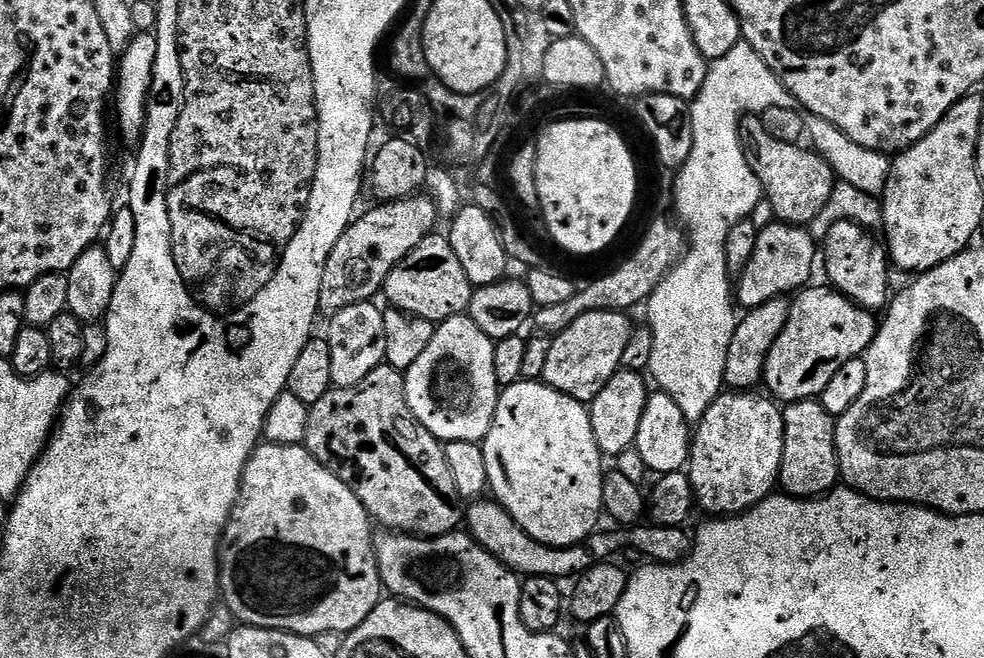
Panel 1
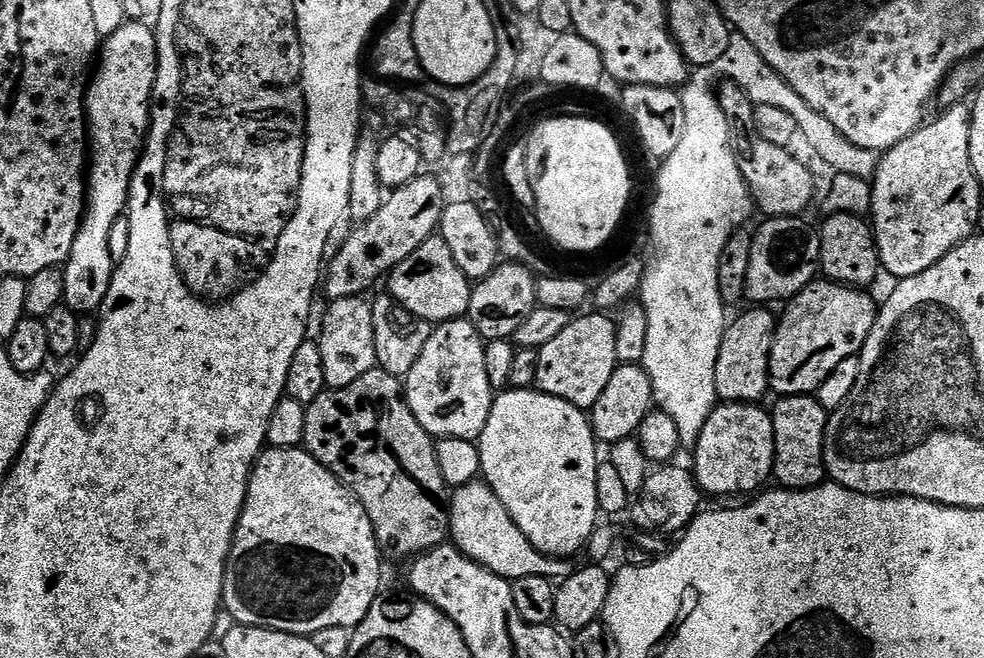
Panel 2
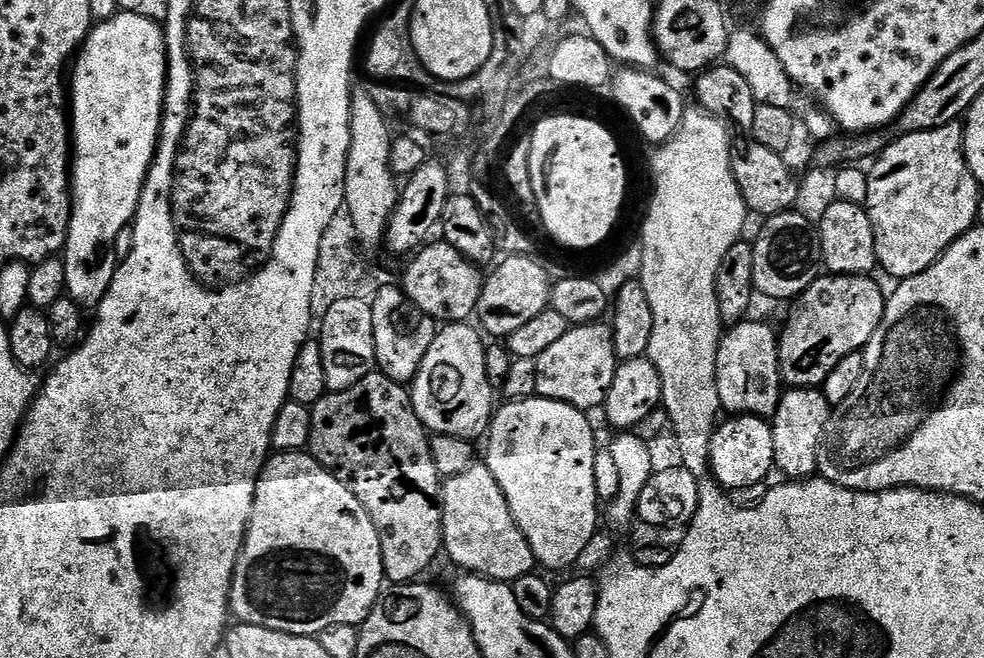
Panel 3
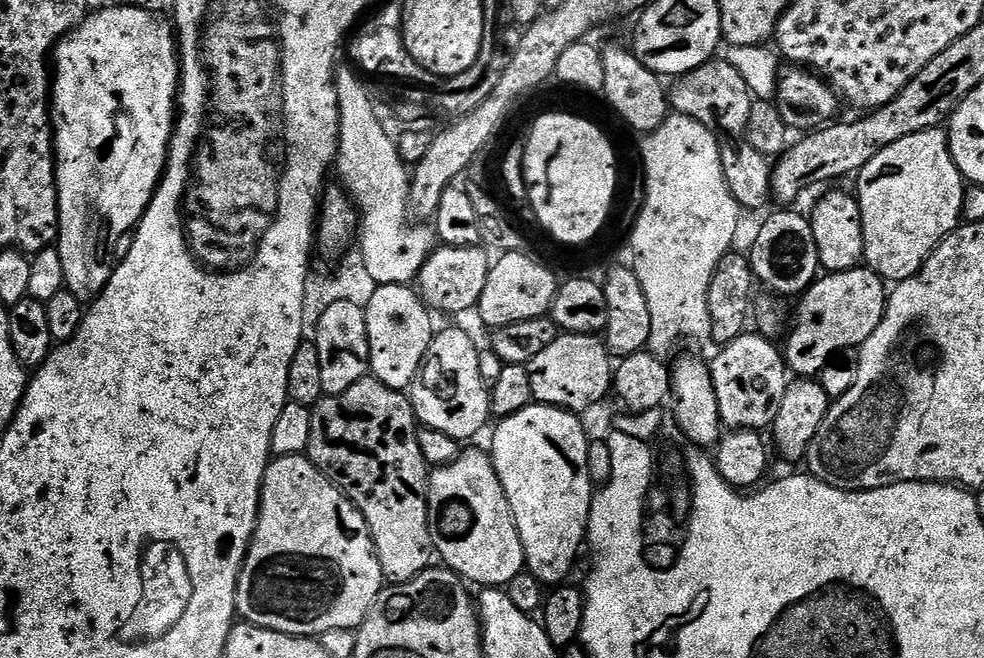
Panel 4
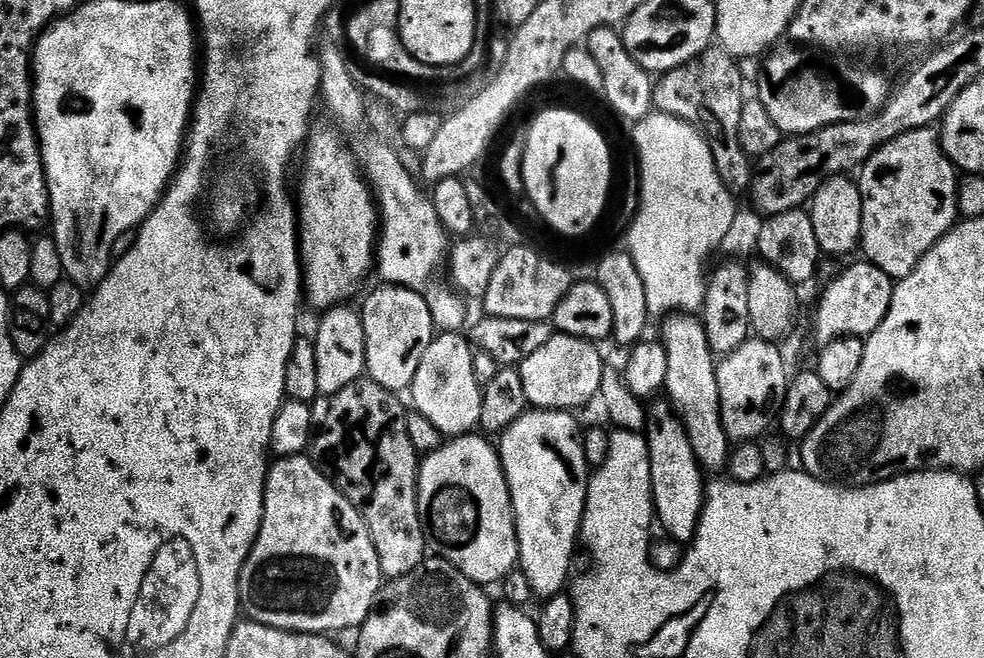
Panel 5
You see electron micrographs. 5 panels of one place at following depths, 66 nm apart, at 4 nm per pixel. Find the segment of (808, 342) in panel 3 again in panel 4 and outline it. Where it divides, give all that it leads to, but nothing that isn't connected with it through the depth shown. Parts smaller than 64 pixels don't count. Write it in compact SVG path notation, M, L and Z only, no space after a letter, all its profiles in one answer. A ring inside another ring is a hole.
M867 266L821 275L799 297L800 309L796 312L796 325L788 336L787 367L797 377L816 378L833 363L834 358L844 354L839 352L847 348L859 349L882 322L889 297L884 287L884 277Z

